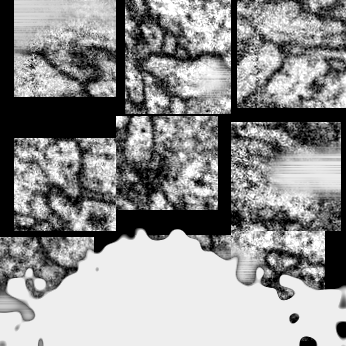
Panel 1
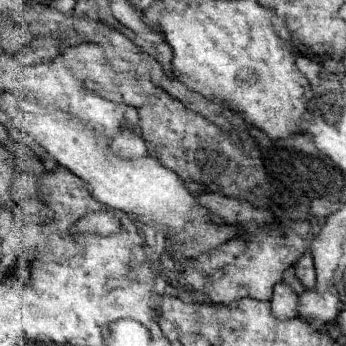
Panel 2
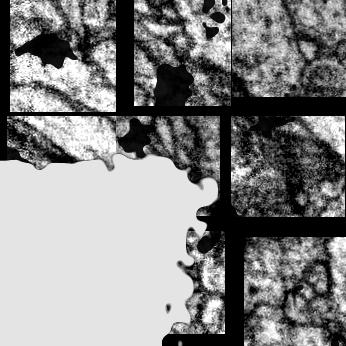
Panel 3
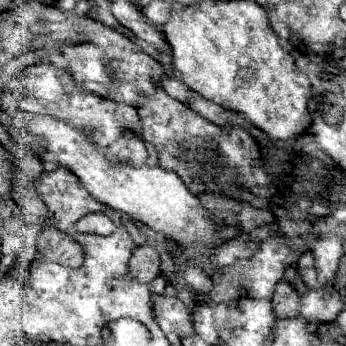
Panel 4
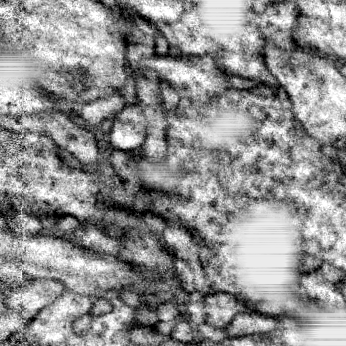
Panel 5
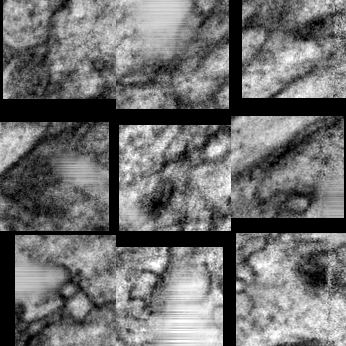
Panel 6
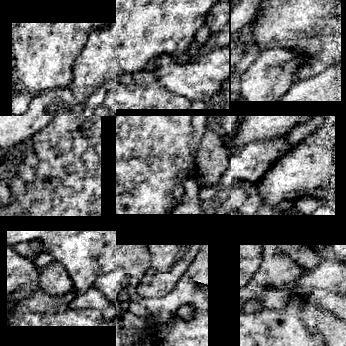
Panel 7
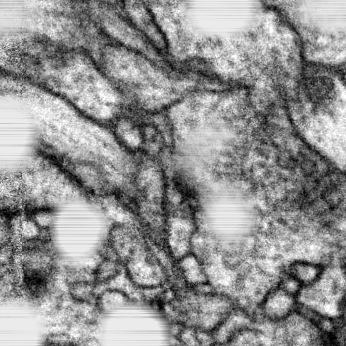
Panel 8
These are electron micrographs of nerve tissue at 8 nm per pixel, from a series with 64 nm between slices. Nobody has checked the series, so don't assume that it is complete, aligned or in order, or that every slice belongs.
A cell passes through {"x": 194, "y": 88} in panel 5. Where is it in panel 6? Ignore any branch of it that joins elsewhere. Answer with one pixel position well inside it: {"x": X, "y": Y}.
{"x": 196, "y": 87}

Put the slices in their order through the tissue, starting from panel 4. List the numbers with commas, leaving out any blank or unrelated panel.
4, 2, 3, 6, 8, 7, 1, 5

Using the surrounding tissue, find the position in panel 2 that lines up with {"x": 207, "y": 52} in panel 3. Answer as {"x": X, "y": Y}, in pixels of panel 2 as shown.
{"x": 189, "y": 62}

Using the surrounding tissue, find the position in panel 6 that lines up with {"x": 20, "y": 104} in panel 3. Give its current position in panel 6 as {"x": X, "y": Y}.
{"x": 345, "y": 90}

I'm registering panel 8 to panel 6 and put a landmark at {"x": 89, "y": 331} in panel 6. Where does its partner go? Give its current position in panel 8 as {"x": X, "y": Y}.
{"x": 271, "y": 328}

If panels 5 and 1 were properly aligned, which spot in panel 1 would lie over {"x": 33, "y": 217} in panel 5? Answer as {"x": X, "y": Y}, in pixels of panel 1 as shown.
{"x": 259, "y": 224}

